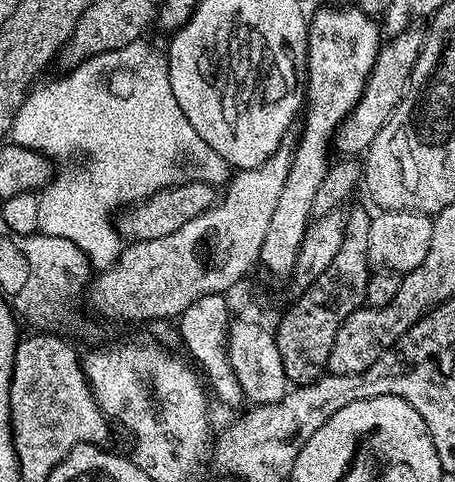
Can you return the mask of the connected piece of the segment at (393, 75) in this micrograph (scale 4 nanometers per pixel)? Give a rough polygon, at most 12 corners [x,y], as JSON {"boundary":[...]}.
{"boundary":[[424,35],[381,46],[358,105],[336,133],[341,156],[367,152],[396,112]]}

